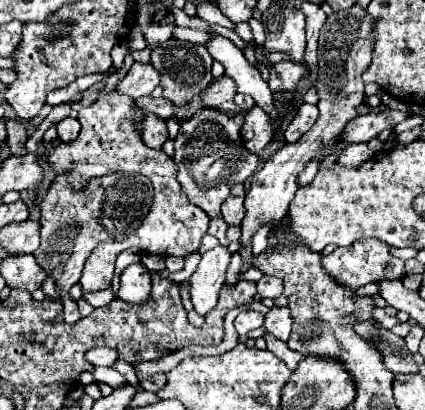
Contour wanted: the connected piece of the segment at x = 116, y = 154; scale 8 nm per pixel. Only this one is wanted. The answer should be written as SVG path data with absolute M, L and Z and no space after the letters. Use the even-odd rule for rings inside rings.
M112 89L110 93L98 97L90 107L80 109L78 121L82 123L82 131L78 139L68 145L58 143L50 151L48 163L56 169L56 173L62 173L66 167L70 167L70 181L76 189L86 185L92 177L102 177L112 171L134 171L150 177L154 185L152 207L136 233L126 237L124 243L98 243L98 247L90 253L80 279L84 291L108 289L112 285L116 257L128 247L138 247L144 253L162 257L188 257L190 253L198 251L200 239L208 231L208 215L186 199L186 193L176 179L176 163L164 151L154 151L142 141L142 129L136 127L133 122L134 118L143 118L143 115L146 113L136 107L136 101L132 97L120 95L116 89Z

